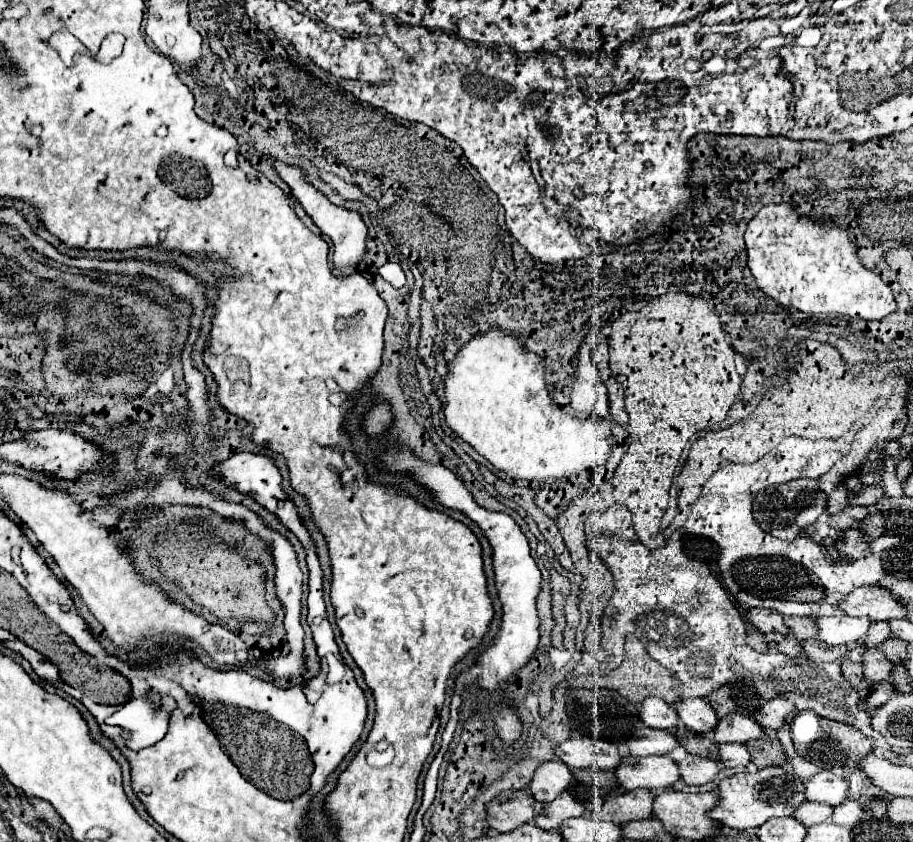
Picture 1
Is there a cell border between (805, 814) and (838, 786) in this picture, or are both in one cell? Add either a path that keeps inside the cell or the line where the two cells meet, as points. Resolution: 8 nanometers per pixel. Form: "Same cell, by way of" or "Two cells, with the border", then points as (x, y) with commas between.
Two cells, with the border (807, 800), (825, 803), (826, 805), (831, 805), (834, 808)

